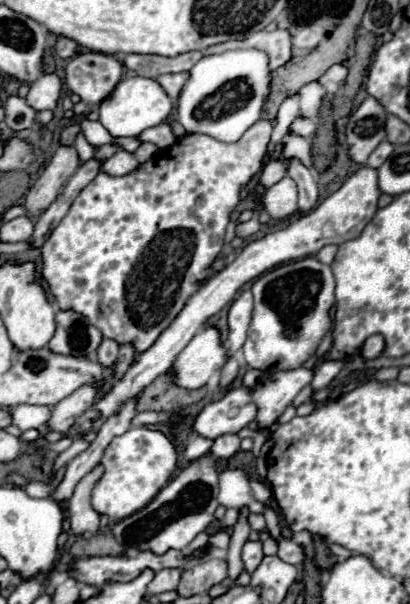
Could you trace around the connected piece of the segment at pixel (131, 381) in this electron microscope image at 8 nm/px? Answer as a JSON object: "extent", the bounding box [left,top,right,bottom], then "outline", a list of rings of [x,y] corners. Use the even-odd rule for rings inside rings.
{"extent":[67,168,381,438],"outline":[[[359,168],[351,178],[347,178],[347,182],[333,192],[331,196],[327,196],[319,206],[315,206],[311,212],[303,214],[301,218],[297,218],[295,222],[291,222],[287,228],[265,234],[259,240],[249,242],[235,258],[235,262],[227,264],[221,272],[213,274],[185,304],[185,308],[177,314],[177,318],[169,324],[169,328],[165,328],[161,332],[161,336],[155,340],[155,344],[151,348],[147,348],[143,354],[139,354],[135,358],[135,362],[129,366],[129,370],[125,372],[125,376],[115,382],[91,408],[87,408],[77,420],[75,424],[67,430],[67,438],[83,438],[87,432],[97,432],[101,428],[101,424],[105,424],[105,420],[109,420],[109,416],[113,416],[113,412],[121,410],[121,404],[127,404],[129,400],[137,400],[143,390],[163,372],[167,372],[173,366],[173,360],[179,356],[179,352],[185,348],[185,344],[189,344],[189,340],[193,336],[197,336],[197,332],[201,332],[201,328],[205,328],[205,322],[217,314],[225,304],[229,304],[233,300],[233,296],[237,294],[237,290],[249,282],[259,278],[261,274],[273,270],[277,264],[287,264],[287,262],[295,262],[299,258],[307,258],[307,256],[315,256],[323,246],[327,244],[343,244],[347,240],[351,240],[355,236],[355,228],[361,232],[361,228],[373,218],[373,214],[377,212],[377,200],[379,200],[381,192],[377,188],[377,170],[373,168]],[[325,226],[331,228],[331,236],[325,232]]]}

